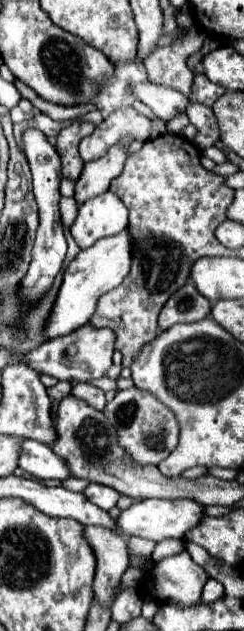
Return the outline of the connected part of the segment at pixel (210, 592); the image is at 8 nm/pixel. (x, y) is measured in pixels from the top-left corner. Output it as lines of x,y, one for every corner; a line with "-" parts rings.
207,580
207,584
205,584
205,588
203,588
203,602
215,602
217,598
221,598
223,596
223,584
221,582
217,582
217,580

